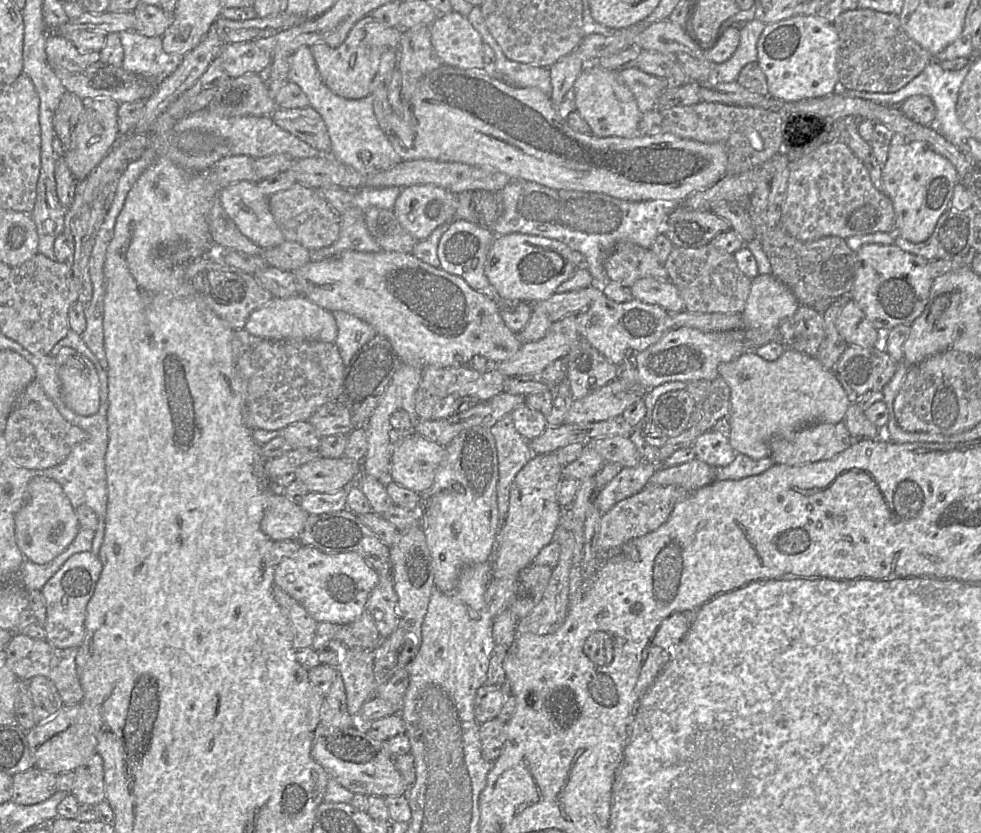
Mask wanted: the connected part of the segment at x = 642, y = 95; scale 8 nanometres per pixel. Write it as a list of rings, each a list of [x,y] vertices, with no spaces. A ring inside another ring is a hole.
[[[637,66],[618,72],[621,80],[635,97],[641,114],[658,108],[658,99],[668,87],[667,78],[640,70]]]

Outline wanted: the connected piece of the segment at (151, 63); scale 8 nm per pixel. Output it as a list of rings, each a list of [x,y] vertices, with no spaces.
[[[136,31],[118,34],[124,49],[122,68],[157,82],[157,87],[182,62],[183,56],[163,50],[162,37],[147,37]]]

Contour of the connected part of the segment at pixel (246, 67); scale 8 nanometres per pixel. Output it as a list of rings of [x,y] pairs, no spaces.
[[[254,41],[224,44],[218,57],[230,78],[246,73],[259,74],[272,61],[272,55],[258,47]]]

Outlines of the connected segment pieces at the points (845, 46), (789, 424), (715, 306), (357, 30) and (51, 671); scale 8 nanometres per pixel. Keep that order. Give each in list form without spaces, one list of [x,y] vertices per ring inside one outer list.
[[[872,9],[843,10],[833,22],[839,39],[838,75],[842,89],[868,92],[895,92],[920,74],[933,56],[911,39],[902,27],[899,16]]]
[[[786,348],[775,361],[767,361],[755,351],[746,352],[734,361],[719,364],[718,374],[730,387],[729,442],[736,453],[748,454],[746,456],[755,460],[769,456],[769,445],[774,439],[793,436],[807,425],[842,421],[851,404],[832,371],[824,368],[815,357],[790,348]]]
[[[710,242],[698,248],[674,247],[663,264],[668,280],[677,288],[684,310],[693,313],[741,313],[751,290],[751,279],[738,268],[734,254],[717,249]]]
[[[371,15],[359,20],[337,47],[317,43],[310,47],[319,74],[326,86],[346,99],[361,99],[383,83],[398,66],[402,29],[379,22]]]
[[[14,633],[5,648],[5,661],[19,680],[28,682],[32,677],[44,676],[55,685],[64,705],[75,705],[84,697],[76,667],[77,653],[78,647],[60,649],[47,640],[35,640],[25,633]]]

